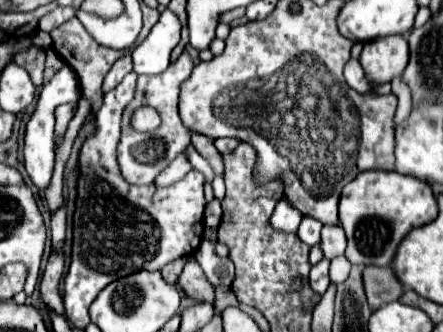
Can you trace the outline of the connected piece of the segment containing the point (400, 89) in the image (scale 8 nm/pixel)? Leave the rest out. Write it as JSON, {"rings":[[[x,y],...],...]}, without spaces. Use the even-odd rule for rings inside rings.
{"rings":[[[393,77],[391,87],[393,87],[393,93],[399,99],[399,107],[397,107],[397,113],[395,113],[395,125],[399,125],[411,111],[411,91],[403,83],[403,77]]]}

